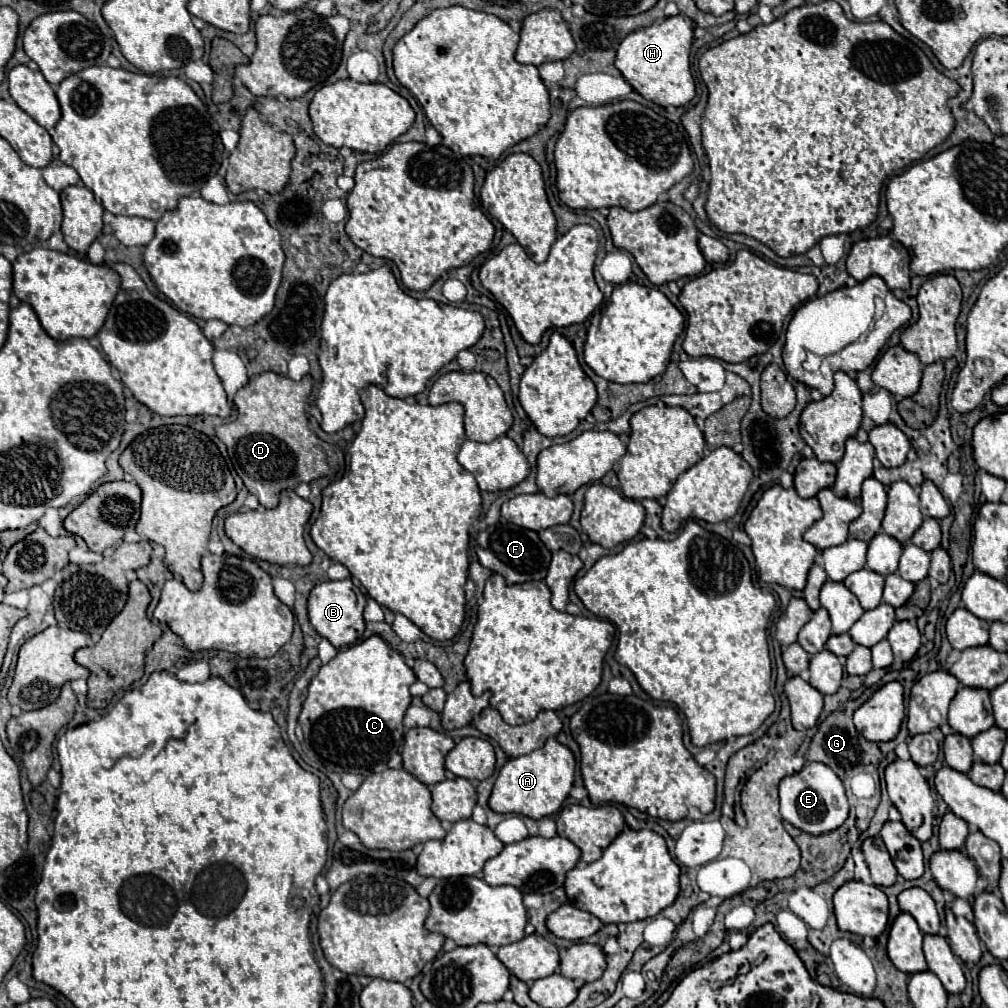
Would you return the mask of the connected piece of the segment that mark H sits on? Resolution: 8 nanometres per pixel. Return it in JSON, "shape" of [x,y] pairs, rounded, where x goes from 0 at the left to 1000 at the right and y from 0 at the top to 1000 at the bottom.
{"shape":[[[670,15],[648,25],[624,33],[614,49],[610,66],[624,80],[624,84],[642,100],[656,106],[676,106],[689,96],[689,80],[684,70],[684,49],[688,43],[688,21],[682,15]]]}

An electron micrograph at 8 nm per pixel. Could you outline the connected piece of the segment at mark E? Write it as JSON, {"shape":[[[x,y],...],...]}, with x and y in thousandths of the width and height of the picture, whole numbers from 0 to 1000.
{"shape":[[[801,755],[793,767],[781,769],[773,777],[773,795],[775,795],[777,813],[805,828],[826,824],[840,813],[842,807],[842,797],[834,773],[818,757],[811,755]]]}

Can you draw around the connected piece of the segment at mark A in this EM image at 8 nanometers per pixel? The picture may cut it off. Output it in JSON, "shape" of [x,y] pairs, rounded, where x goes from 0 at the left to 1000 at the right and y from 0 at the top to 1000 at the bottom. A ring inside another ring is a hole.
{"shape":[[[547,731],[537,743],[531,743],[519,751],[505,753],[497,761],[485,791],[485,801],[491,807],[515,807],[527,813],[549,809],[551,805],[555,805],[557,797],[564,789],[568,779],[568,769],[570,769],[568,747],[561,739],[553,737],[551,731]]]}

